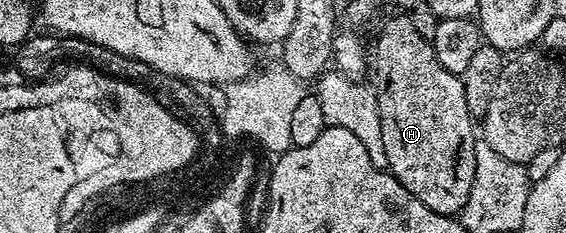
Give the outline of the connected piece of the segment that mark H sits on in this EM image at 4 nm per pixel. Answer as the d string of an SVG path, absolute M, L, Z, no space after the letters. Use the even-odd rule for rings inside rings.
M398 16L402 17L390 17L383 23L382 30L379 31L378 38L374 41L374 57L372 53L372 73L374 69L372 88L376 95L378 110L380 111L380 135L384 135L384 155L388 155L386 169L409 193L416 195L416 199L420 199L420 203L424 203L424 207L428 207L445 217L454 217L461 214L464 203L468 203L468 195L472 191L472 179L476 175L476 151L474 150L476 144L476 121L468 111L468 102L464 99L464 87L462 86L461 76L452 71L444 71L444 67L440 67L440 59L436 59L436 51L433 44L424 40L417 33L416 27L412 27L409 16Z

